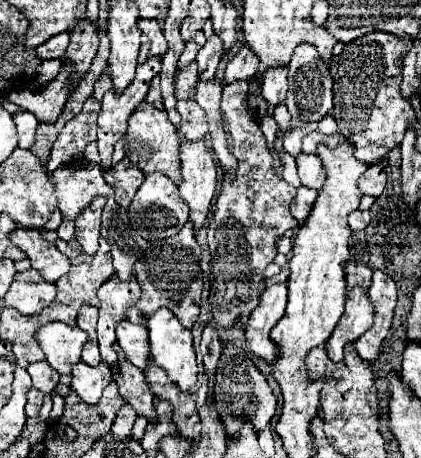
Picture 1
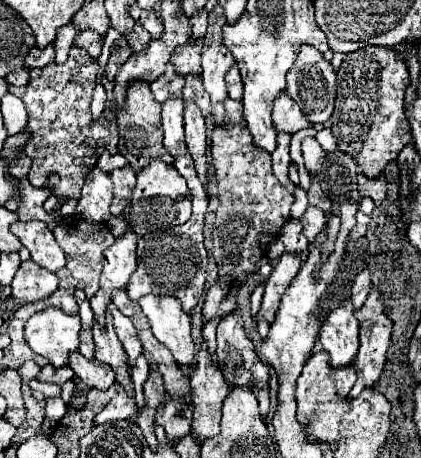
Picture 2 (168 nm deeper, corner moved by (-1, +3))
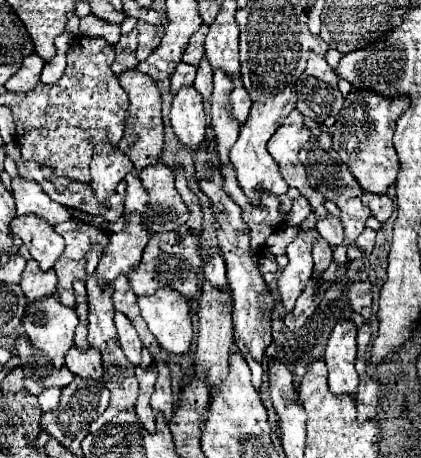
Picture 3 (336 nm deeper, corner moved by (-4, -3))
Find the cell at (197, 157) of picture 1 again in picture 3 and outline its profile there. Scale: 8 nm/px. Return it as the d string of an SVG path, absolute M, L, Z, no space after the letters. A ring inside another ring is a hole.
M182 88L170 110L170 120L176 136L188 150L200 148L206 138L206 120L204 120L204 102L202 96L192 88Z

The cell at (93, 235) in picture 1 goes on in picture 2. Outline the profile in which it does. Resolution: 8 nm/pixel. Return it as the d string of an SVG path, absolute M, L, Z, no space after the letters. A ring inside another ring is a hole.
M91 168L85 176L81 200L77 202L77 214L85 220L107 222L111 218L109 206L113 200L113 182L109 172L99 168Z

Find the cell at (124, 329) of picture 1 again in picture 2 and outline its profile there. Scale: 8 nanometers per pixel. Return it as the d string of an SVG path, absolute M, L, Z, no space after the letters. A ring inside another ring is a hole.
M111 308L111 314L113 314L113 320L115 320L115 332L117 332L117 336L123 344L123 350L127 352L129 360L133 362L143 352L143 346L141 346L141 340L137 336L137 332L135 332L135 326L117 308Z

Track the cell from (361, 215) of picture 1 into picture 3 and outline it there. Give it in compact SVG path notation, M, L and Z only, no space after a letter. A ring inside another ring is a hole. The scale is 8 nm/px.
M364 228L362 234L356 238L356 244L348 246L348 258L354 260L354 258L368 256L374 248L374 238L376 238L376 232L372 228Z

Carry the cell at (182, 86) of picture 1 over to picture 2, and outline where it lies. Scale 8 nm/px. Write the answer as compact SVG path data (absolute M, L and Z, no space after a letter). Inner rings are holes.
M189 38L185 44L177 46L177 50L171 54L171 64L179 74L187 76L201 72L201 46L203 38Z

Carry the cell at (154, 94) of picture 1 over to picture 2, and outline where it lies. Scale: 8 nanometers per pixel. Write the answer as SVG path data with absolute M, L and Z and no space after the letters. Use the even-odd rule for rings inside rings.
M173 64L167 66L165 74L161 74L155 82L151 82L155 100L159 100L161 104L167 102L169 98L183 98L183 86L185 86L185 78L177 78L177 70Z

